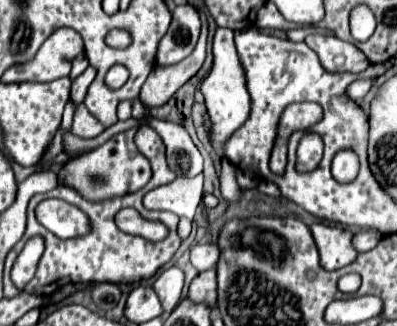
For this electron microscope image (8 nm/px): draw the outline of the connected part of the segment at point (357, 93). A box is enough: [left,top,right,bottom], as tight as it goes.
[349,79,373,101]

